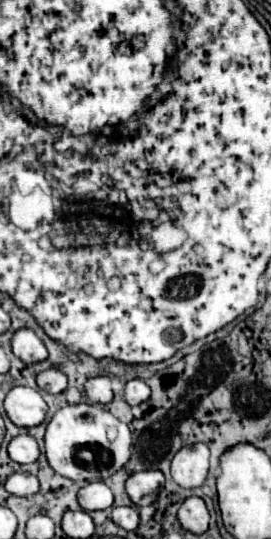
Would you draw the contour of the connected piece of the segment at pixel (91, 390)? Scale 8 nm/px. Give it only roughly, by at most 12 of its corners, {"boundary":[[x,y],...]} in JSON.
{"boundary":[[110,377],[88,379],[86,397],[90,403],[110,403]]}

